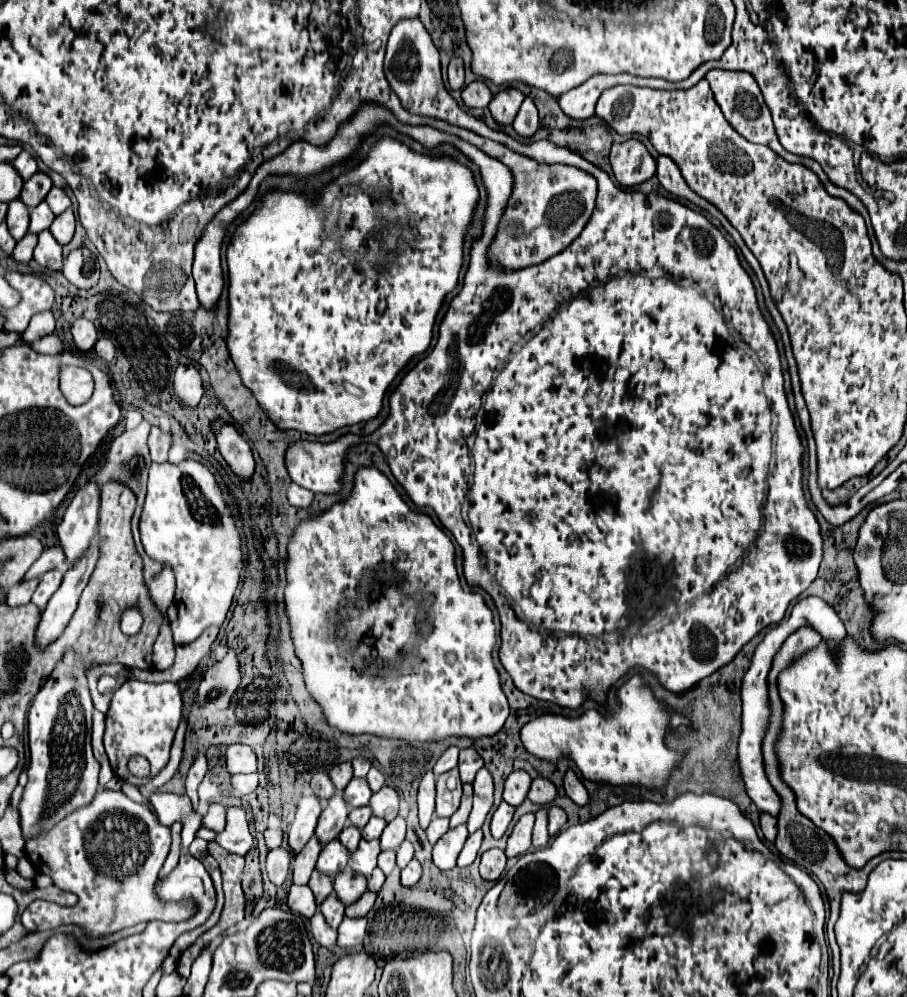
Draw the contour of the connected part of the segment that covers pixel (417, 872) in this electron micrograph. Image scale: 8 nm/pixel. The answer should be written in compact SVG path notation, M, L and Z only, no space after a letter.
M412 859L412 861L402 869L400 883L402 883L404 887L412 887L412 885L418 883L420 875L422 875L422 867L420 867L420 863L416 863L416 859Z

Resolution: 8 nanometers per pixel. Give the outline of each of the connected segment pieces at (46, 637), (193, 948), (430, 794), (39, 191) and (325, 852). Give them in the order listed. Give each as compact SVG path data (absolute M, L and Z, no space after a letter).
M94 543L90 551L86 551L84 559L76 567L70 567L68 573L62 579L60 589L50 597L46 609L42 611L42 619L36 627L36 647L46 649L50 643L54 643L66 629L68 621L72 619L80 593L84 591L94 565L98 559L98 545Z
M198 941L194 943L194 945L190 945L182 955L180 955L180 959L178 959L178 973L182 975L182 977L188 977L190 975L190 965L192 965L192 961L198 957Z
M428 771L422 777L420 789L418 789L418 809L420 809L420 827L426 829L434 817L434 773Z
M38 171L36 175L32 175L32 179L30 179L28 183L24 183L22 193L20 193L20 201L22 201L28 209L34 209L38 203L42 203L42 201L46 199L50 187L52 187L50 177Z
M334 839L332 843L324 845L322 847L322 853L316 861L316 869L324 875L330 875L330 877L336 877L344 867L346 867L346 861L348 861L348 849L344 849L344 845Z

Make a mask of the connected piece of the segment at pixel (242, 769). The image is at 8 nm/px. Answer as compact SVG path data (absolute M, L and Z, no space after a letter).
M230 745L224 753L226 769L230 773L254 773L256 771L256 755L248 745Z

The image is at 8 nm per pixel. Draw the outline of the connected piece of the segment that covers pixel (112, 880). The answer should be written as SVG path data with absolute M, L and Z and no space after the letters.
M112 789L98 791L96 799L88 807L82 807L80 811L68 815L64 821L60 821L60 825L52 827L52 831L26 841L26 855L32 861L34 869L38 873L50 875L54 879L54 885L58 885L60 889L78 895L78 903L74 907L62 907L50 901L34 901L22 913L24 927L28 929L28 933L36 933L36 931L52 931L58 929L60 925L78 925L80 929L86 931L88 937L96 939L116 933L124 927L132 927L140 921L160 919L178 923L190 919L198 911L198 905L192 899L178 903L162 901L154 891L158 871L162 869L168 851L170 851L170 829L162 827L146 805L132 801L122 791Z

